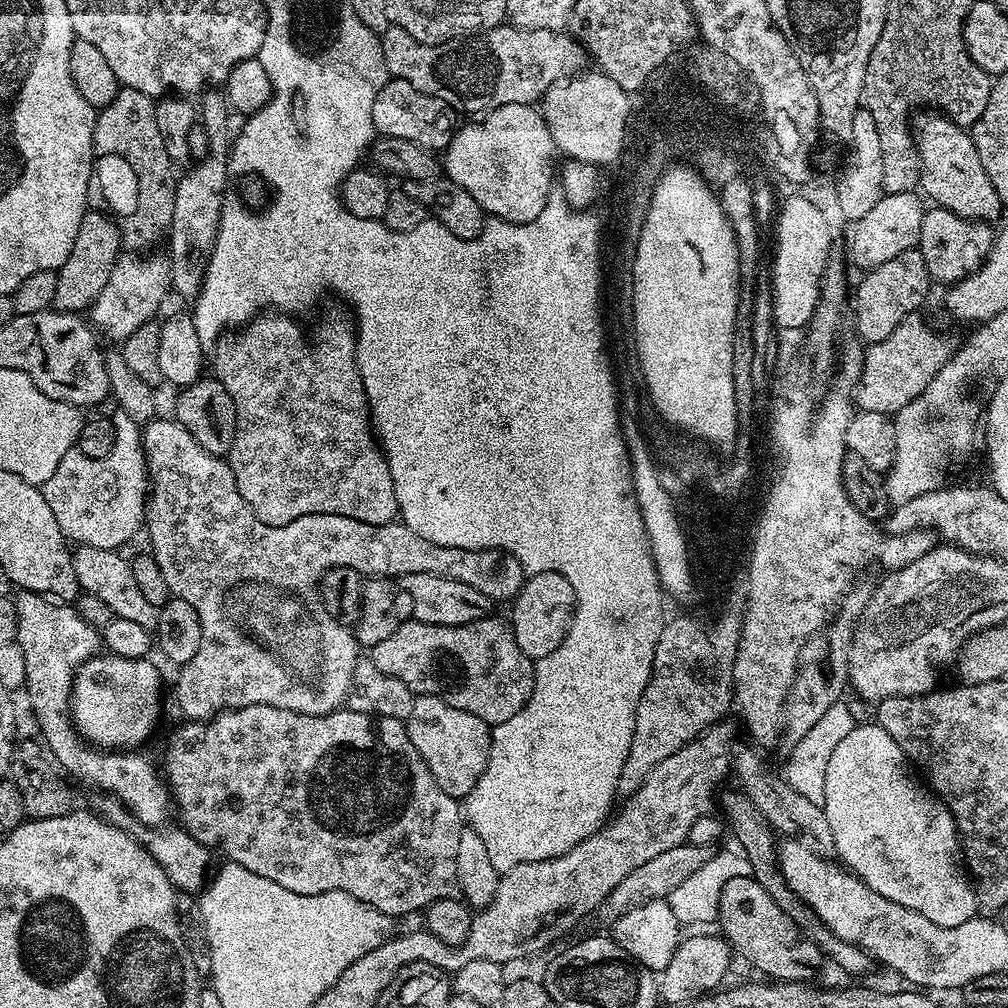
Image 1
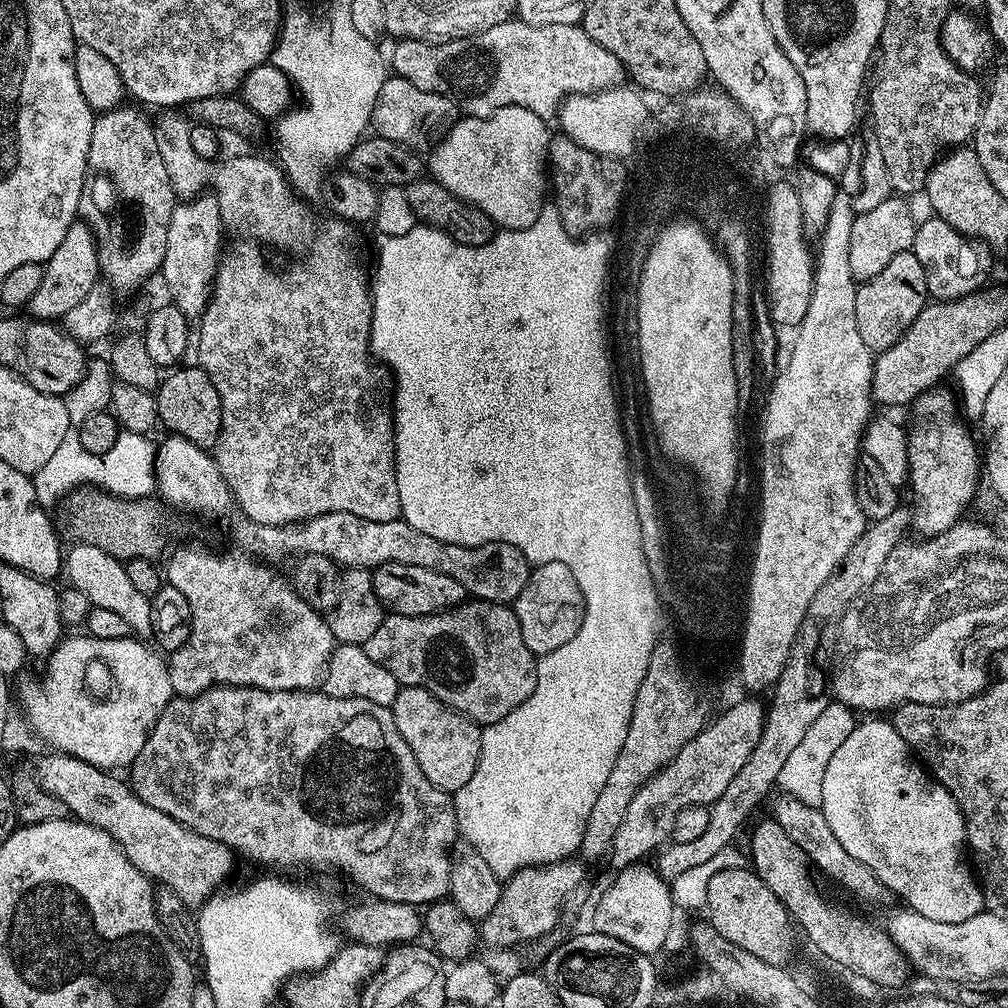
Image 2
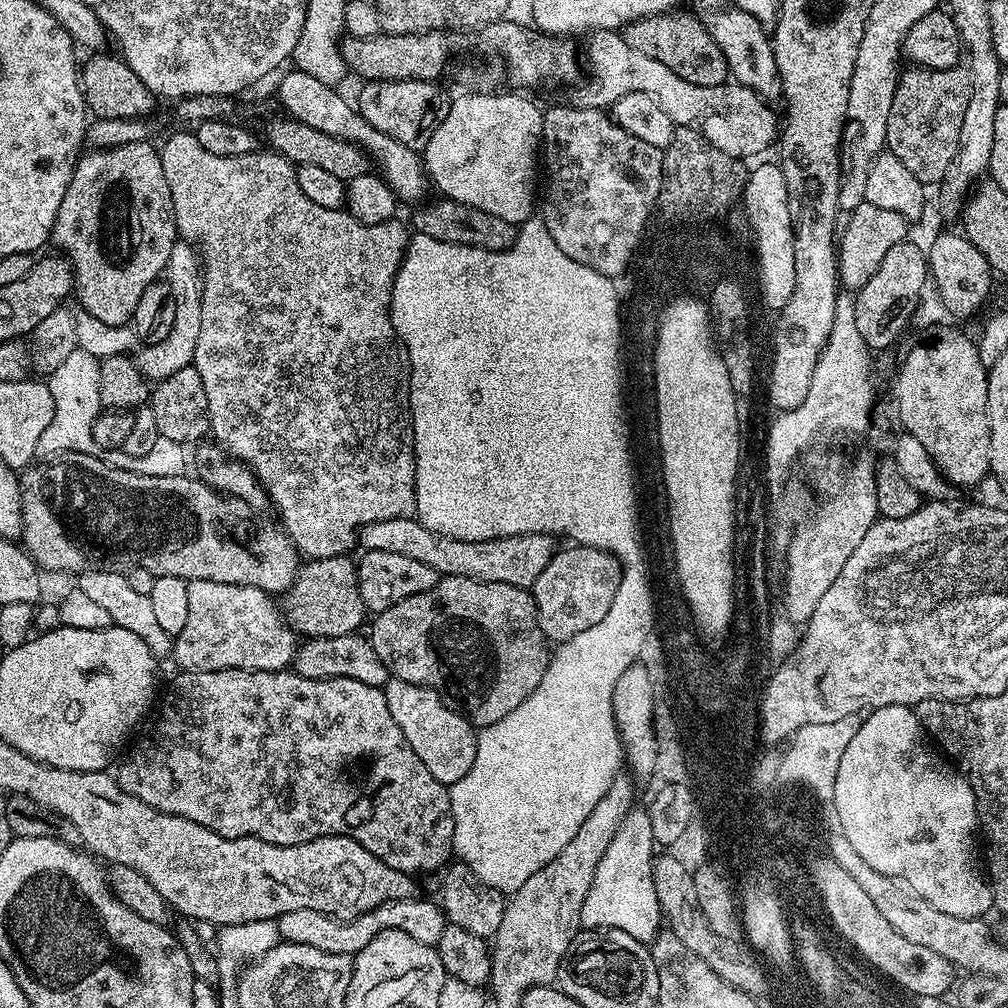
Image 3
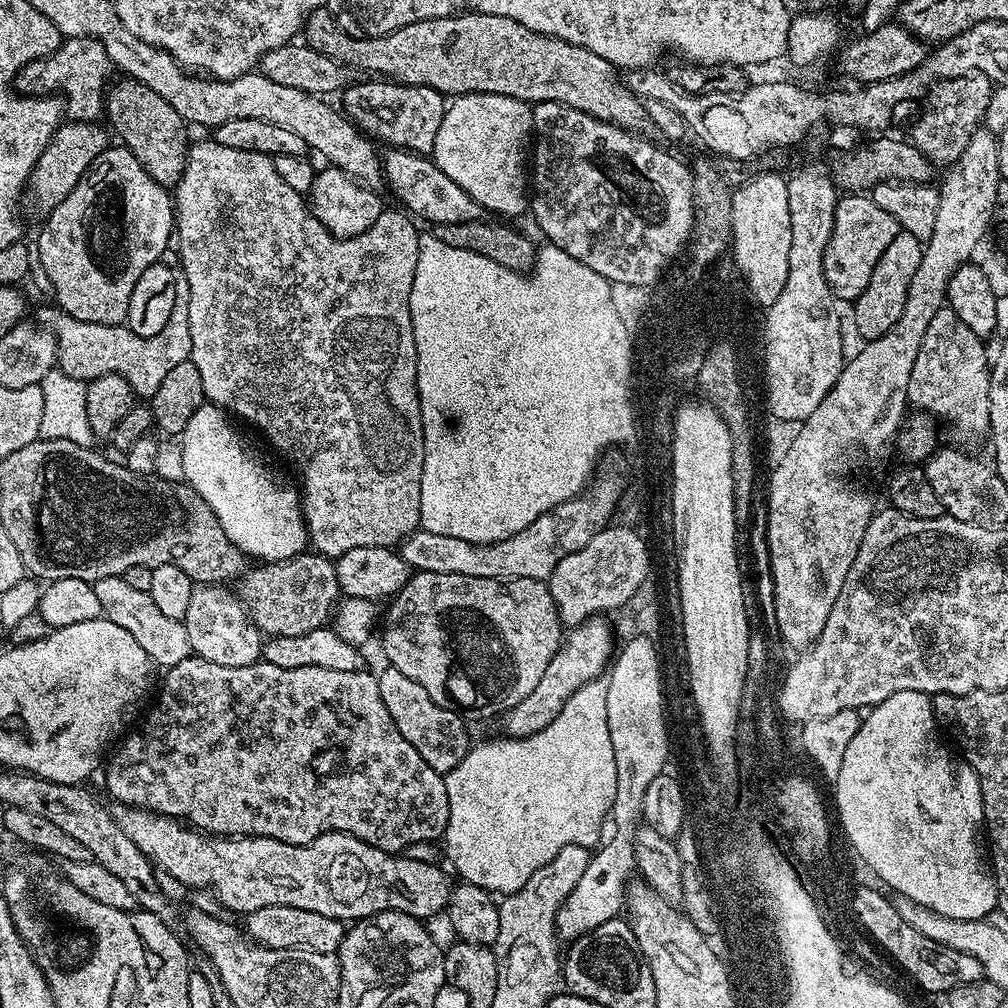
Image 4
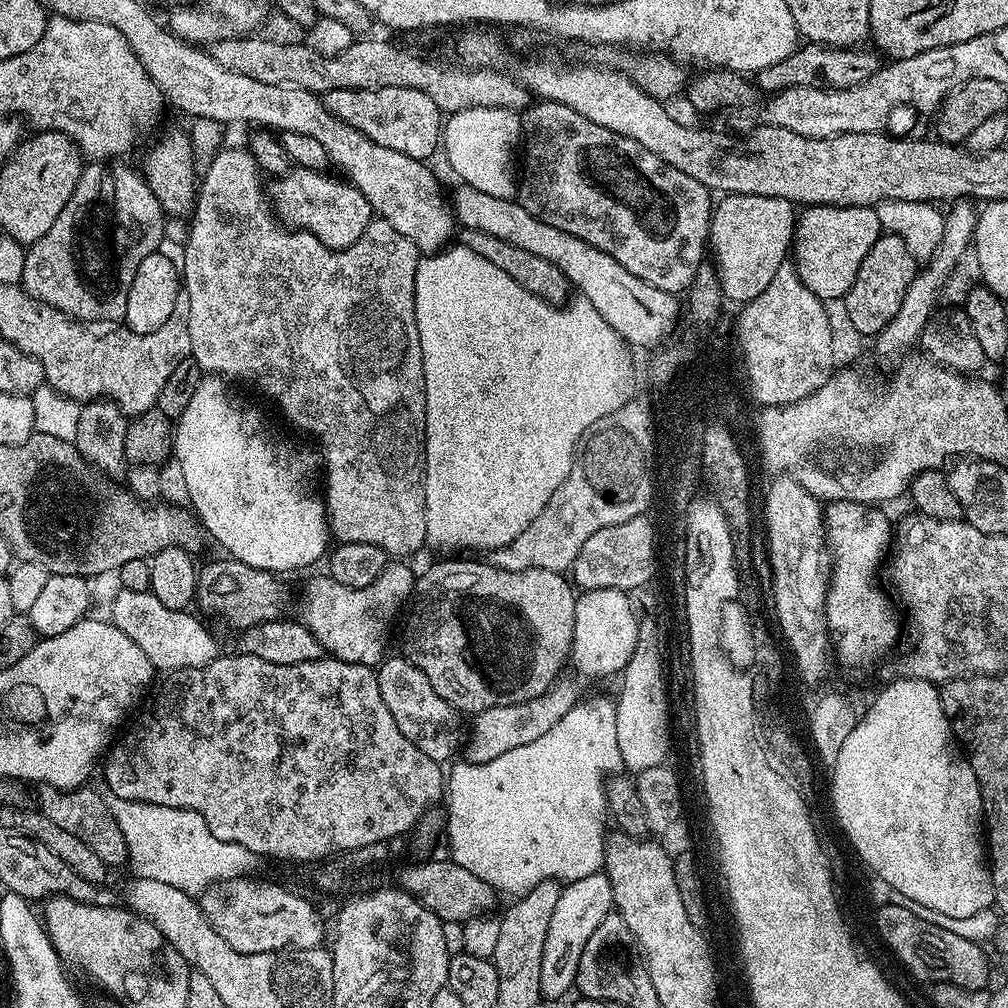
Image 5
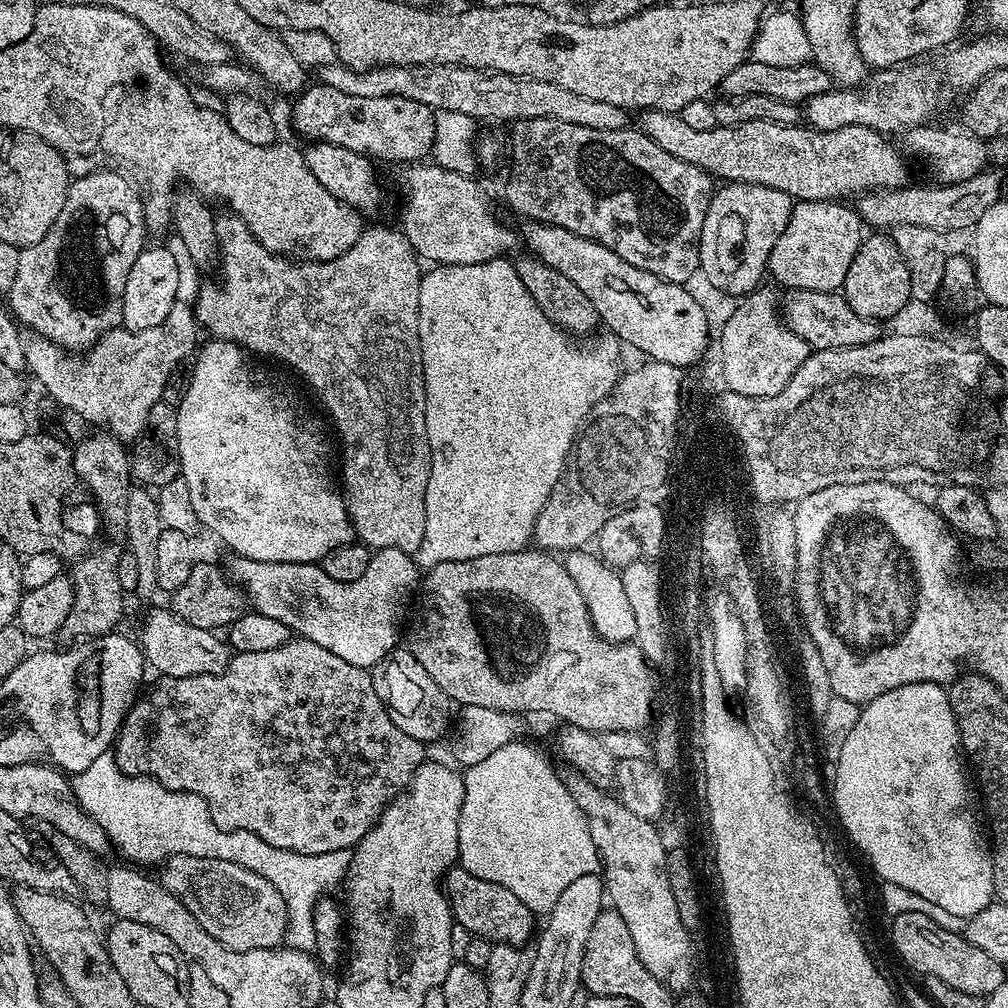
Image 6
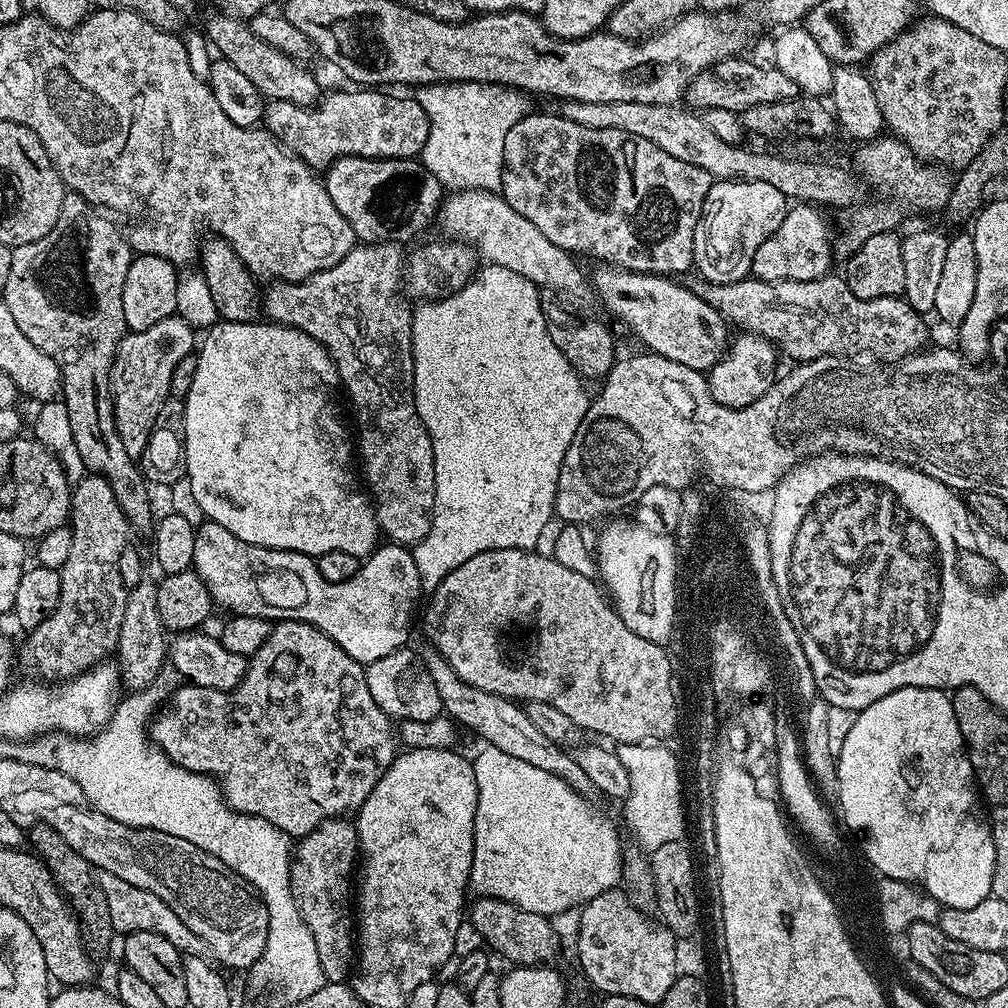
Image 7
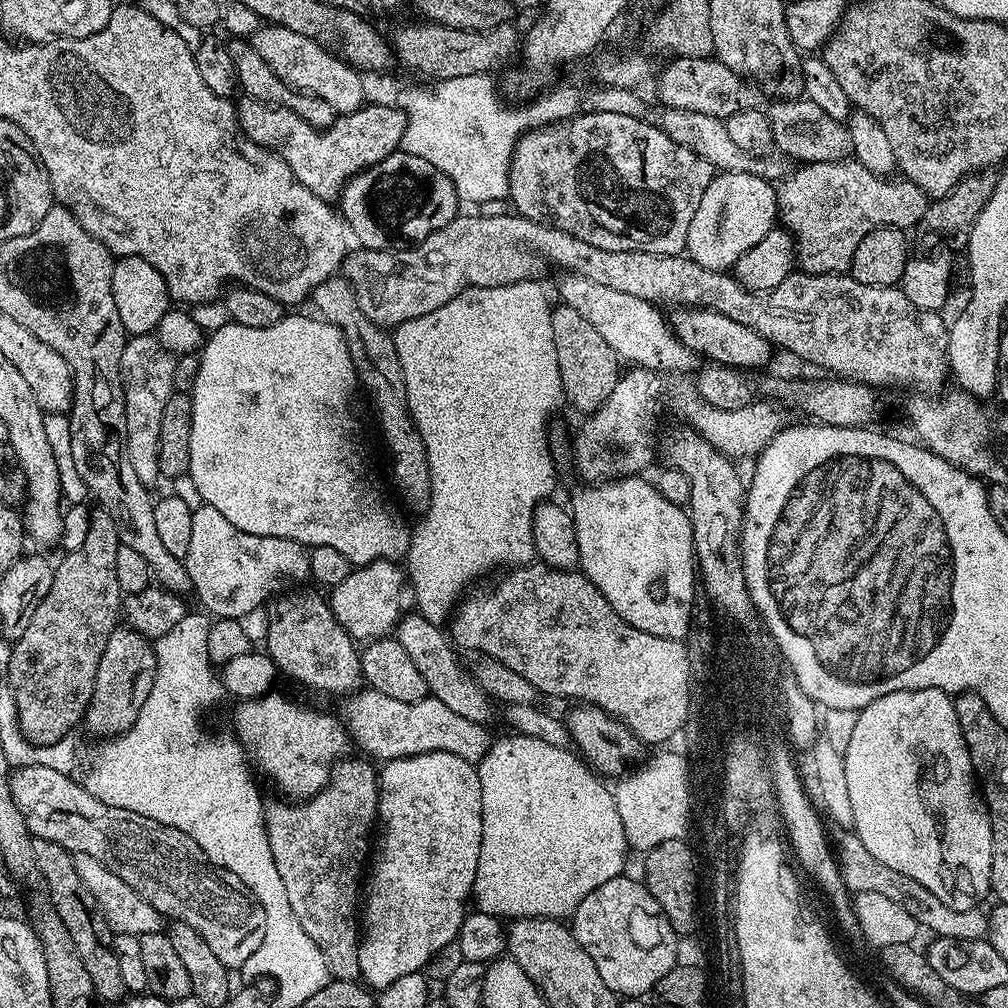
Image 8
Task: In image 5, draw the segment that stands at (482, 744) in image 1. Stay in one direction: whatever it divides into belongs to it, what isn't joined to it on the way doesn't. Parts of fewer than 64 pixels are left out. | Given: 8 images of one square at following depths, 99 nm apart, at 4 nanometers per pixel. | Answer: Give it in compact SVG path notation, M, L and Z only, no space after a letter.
M389 655L379 665L376 677L382 690L382 698L390 714L394 714L394 722L398 722L398 730L402 730L402 734L410 738L410 742L414 742L414 746L418 746L418 750L422 750L426 758L448 762L453 759L451 756L455 752L457 754L461 751L461 717L454 711L452 704L446 702L446 698L442 698L442 694L434 690L434 686L430 686L430 678L426 678L426 674L418 670L418 666L405 660L403 655Z

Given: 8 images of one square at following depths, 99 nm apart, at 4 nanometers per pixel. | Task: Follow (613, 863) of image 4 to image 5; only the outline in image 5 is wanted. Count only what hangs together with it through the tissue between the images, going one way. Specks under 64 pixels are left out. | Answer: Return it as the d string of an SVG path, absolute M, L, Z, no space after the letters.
M601 871L569 882L561 889L543 946L540 993L545 999L560 998L571 993L575 987L582 950L590 940L590 935L594 934L599 923L613 908L613 887L610 886L608 876Z

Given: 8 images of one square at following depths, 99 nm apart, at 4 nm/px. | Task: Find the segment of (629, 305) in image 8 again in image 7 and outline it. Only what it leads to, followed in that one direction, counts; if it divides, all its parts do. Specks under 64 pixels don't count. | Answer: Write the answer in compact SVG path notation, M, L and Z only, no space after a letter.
M469 188L453 191L440 205L438 228L439 224L441 230L444 231L441 233L447 239L458 240L461 244L476 249L477 257L481 261L497 264L506 270L514 270L514 274L522 274L522 278L526 278L541 290L554 292L565 298L589 295L590 284L586 279L585 272L583 274L579 266L576 265L577 257L571 252L554 246L554 242L550 242L550 238L546 238L546 234L542 234L542 230L538 230L538 226L534 226L534 222L522 218L522 214L518 214L518 210L514 210L514 206L510 206L504 201L503 195L486 190L470 190Z

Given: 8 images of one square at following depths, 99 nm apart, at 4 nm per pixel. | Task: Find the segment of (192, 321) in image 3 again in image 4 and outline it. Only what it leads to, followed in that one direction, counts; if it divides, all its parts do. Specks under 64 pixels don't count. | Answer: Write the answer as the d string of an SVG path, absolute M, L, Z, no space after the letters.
M183 278L177 279L174 310L170 310L170 319L166 326L153 336L139 336L127 326L95 324L82 322L73 316L67 316L55 306L40 308L35 319L41 325L51 328L56 336L56 363L58 368L70 378L85 382L98 378L102 374L118 374L130 382L137 397L151 398L154 390L162 386L162 381L178 362L192 355L190 346L190 318L188 317L188 287Z

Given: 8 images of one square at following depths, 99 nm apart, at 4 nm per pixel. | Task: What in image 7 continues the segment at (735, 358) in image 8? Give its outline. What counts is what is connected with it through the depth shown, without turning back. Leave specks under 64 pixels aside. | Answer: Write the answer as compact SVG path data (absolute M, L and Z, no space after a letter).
M601 263L590 272L590 288L596 296L645 344L649 353L682 362L690 370L707 373L730 347L729 325L701 298L699 291L675 284L675 279L651 272L629 272Z

